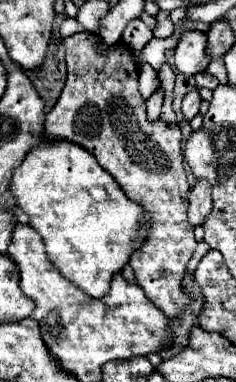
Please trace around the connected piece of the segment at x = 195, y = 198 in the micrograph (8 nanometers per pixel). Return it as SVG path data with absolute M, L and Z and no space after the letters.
M207 180L195 182L195 188L189 196L189 222L193 226L201 226L205 222L205 216L211 210L211 194Z

